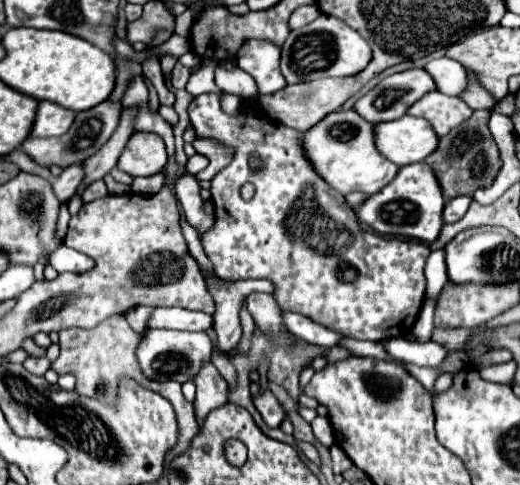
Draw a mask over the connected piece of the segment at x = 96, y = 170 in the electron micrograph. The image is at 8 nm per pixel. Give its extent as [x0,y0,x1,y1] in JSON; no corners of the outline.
[78,109,136,193]

